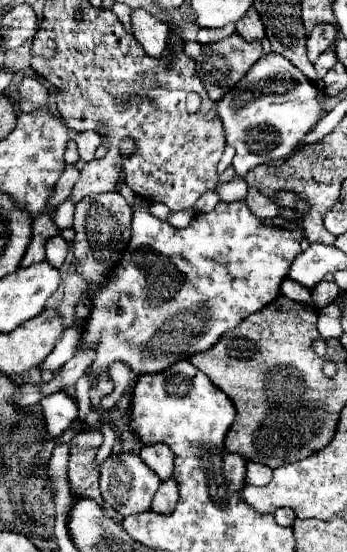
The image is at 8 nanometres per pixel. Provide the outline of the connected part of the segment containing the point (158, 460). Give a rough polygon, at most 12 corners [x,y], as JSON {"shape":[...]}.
{"shape":[[143,446],[141,458],[167,480],[173,474],[171,448]]}

